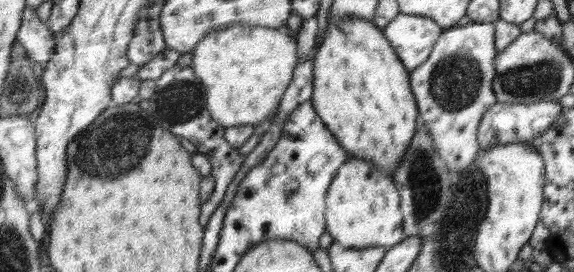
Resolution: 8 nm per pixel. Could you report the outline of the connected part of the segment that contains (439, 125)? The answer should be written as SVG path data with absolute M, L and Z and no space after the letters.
M470 21L465 26L445 29L438 37L428 59L418 69L409 71L409 83L417 102L418 112L424 122L423 125L430 131L437 153L450 172L459 173L466 170L480 153L481 146L477 139L477 130L482 116L497 102L493 91L496 54L495 24Z

